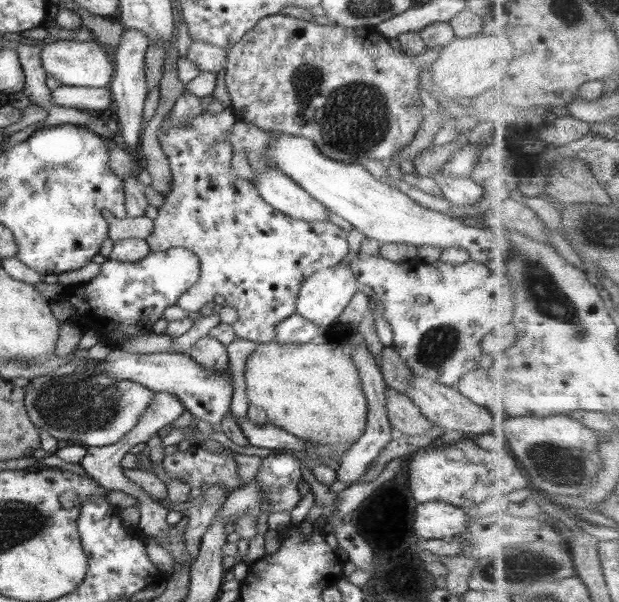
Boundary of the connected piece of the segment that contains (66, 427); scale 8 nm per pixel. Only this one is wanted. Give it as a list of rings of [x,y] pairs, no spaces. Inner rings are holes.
[[[79,370],[53,377],[41,388],[27,392],[24,405],[37,428],[43,428],[57,440],[87,448],[119,442],[144,416],[154,394],[154,391],[131,380],[115,380],[95,370]]]

